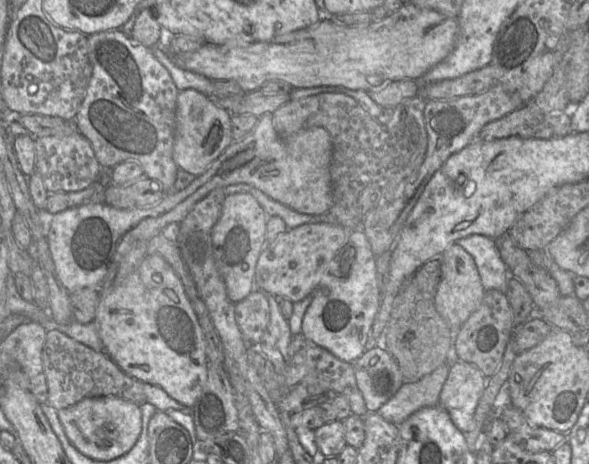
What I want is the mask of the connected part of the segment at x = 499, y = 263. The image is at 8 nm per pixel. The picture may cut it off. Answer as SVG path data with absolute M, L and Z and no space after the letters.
M473 234L456 241L474 259L485 290L495 289L506 294L509 270L501 258L496 240Z

